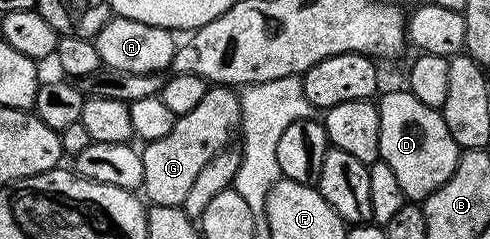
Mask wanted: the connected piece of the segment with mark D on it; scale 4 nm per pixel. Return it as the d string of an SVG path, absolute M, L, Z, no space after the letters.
M403 87L385 93L377 101L381 119L379 160L389 163L408 202L423 203L454 174L461 154L460 147L453 135L449 135L449 127L445 127L440 110L425 107L421 99Z

